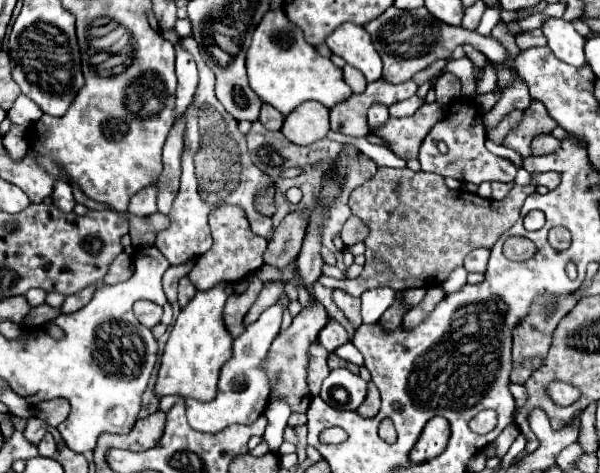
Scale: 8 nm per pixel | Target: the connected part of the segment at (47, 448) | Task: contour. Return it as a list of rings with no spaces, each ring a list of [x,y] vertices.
[[[45,433],[45,437],[43,437],[41,443],[37,445],[37,449],[39,449],[39,455],[41,455],[41,457],[53,457],[55,451],[57,451],[53,435],[51,435],[51,433]]]

